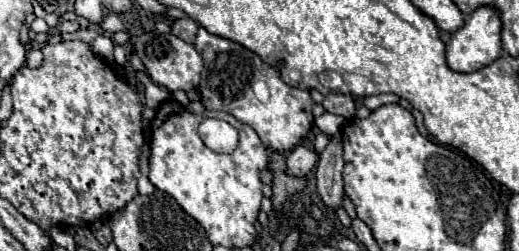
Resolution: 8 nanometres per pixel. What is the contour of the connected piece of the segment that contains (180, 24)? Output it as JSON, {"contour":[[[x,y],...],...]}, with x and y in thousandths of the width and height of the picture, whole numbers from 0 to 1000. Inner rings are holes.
{"contour":[[[355,72],[355,80],[335,80],[331,96],[331,135],[358,159],[358,167],[374,167],[378,151],[378,120],[382,120],[382,96],[370,80],[370,72]]]}

